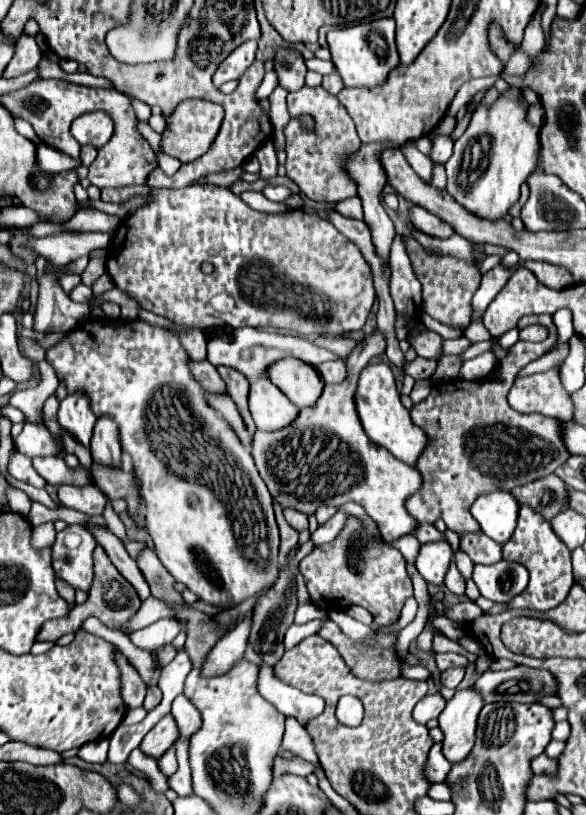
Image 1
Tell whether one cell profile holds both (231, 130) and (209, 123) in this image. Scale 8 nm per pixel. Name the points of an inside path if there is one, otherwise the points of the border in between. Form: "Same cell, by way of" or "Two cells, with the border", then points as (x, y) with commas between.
Two cells, with the border (182, 163), (195, 161), (209, 150), (210, 145), (213, 144), (213, 140), (215, 140), (219, 133), (224, 119), (224, 110), (221, 105)

